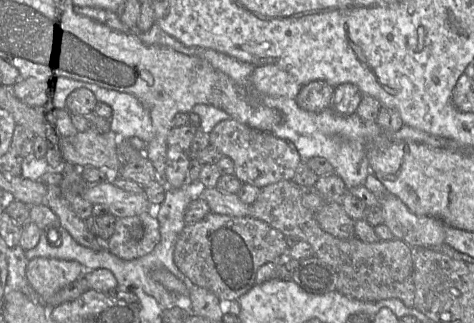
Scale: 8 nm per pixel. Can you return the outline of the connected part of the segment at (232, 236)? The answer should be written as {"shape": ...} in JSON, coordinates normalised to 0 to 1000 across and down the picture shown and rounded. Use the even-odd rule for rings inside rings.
{"shape":[[[443,656],[426,681],[392,693],[378,724],[369,768],[367,808],[390,851],[395,882],[409,879],[454,910],[468,935],[502,929],[538,882],[544,833],[565,814],[599,805],[605,796],[603,734],[561,687],[530,672],[494,672]]]}

